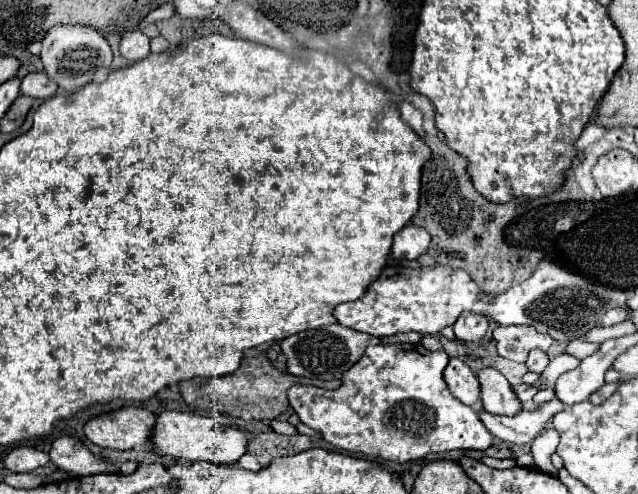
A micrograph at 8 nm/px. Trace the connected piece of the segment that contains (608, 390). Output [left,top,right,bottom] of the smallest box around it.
[590,384,618,404]

